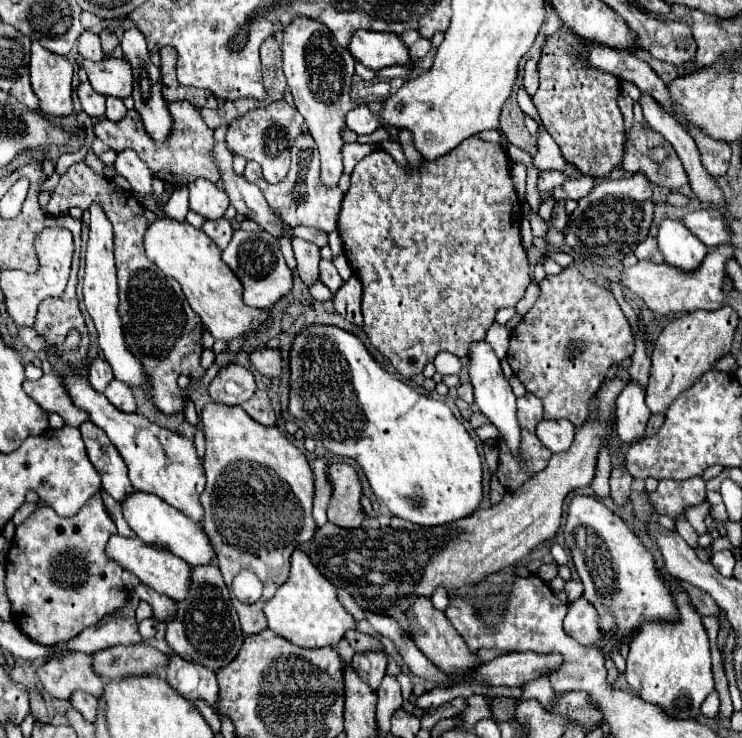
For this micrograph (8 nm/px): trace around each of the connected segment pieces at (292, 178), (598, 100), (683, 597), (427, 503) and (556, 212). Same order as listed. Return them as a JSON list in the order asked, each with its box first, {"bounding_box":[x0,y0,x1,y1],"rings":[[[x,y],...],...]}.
[{"bounding_box":[245,134,343,234],"rings":[[[299,134],[299,138],[295,140],[295,144],[291,148],[291,168],[289,168],[287,176],[283,178],[283,184],[271,186],[269,182],[265,182],[261,176],[261,166],[257,162],[247,162],[245,178],[261,188],[261,192],[267,198],[267,202],[271,204],[271,208],[291,228],[303,224],[303,226],[319,228],[327,234],[337,230],[337,221],[343,202],[343,190],[339,186],[337,188],[323,186],[323,182],[319,178],[319,152],[315,150],[315,140],[311,138],[311,134]]]},{"bounding_box":[533,26,625,178],"rings":[[[567,26],[547,38],[539,60],[539,90],[533,96],[533,104],[565,160],[581,174],[605,178],[623,158],[625,126],[617,96],[619,80],[613,74],[577,60],[577,36]]]},{"bounding_box":[625,578,715,718],"rings":[[[665,578],[665,582],[675,596],[681,622],[647,622],[647,626],[643,626],[643,630],[631,638],[625,678],[643,702],[659,706],[667,716],[697,718],[701,714],[701,704],[715,688],[711,676],[709,638],[701,624],[701,616],[691,610],[687,594],[679,590],[679,584],[673,578]]]},{"bounding_box":[289,326,483,526],"rings":[[[307,326],[293,342],[293,348],[291,348],[291,400],[289,400],[289,412],[295,416],[295,420],[299,420],[301,424],[305,424],[311,434],[317,438],[317,440],[323,440],[323,446],[335,454],[335,456],[343,456],[343,458],[355,458],[361,468],[365,470],[367,478],[369,478],[369,484],[377,496],[379,502],[383,502],[389,512],[397,518],[403,518],[403,520],[409,520],[413,524],[423,524],[423,526],[439,526],[439,524],[449,524],[449,522],[455,522],[459,518],[465,518],[469,514],[473,514],[481,500],[483,500],[483,468],[481,468],[481,458],[479,458],[479,452],[477,452],[477,444],[475,440],[467,434],[467,430],[463,428],[463,424],[453,416],[451,408],[443,402],[443,400],[433,400],[433,398],[427,398],[419,392],[415,392],[411,386],[407,386],[405,382],[397,380],[393,374],[385,372],[373,358],[371,354],[365,350],[363,342],[337,328],[337,326]]]},{"bounding_box":[553,200,569,230],"rings":[[[557,200],[555,208],[553,208],[553,224],[555,224],[555,228],[563,230],[567,226],[567,222],[569,222],[569,214],[565,212],[565,202]]]}]

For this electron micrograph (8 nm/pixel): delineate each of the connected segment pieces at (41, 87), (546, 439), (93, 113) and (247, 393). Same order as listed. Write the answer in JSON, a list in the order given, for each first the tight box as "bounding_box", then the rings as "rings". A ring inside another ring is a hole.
[{"bounding_box":[29,42,73,116],"rings":[[[33,42],[29,76],[31,88],[39,98],[39,110],[43,114],[69,116],[73,112],[71,104],[73,64],[69,62],[69,58],[51,54],[39,42]]]},{"bounding_box":[537,420,575,452],"rings":[[[541,420],[537,436],[551,452],[563,452],[573,442],[575,426],[569,420]]]},{"bounding_box":[77,80,105,118],"rings":[[[89,80],[79,84],[77,96],[79,96],[79,102],[81,102],[83,110],[85,110],[91,118],[101,118],[101,116],[105,114],[105,96],[103,96],[103,94],[97,94],[97,92],[91,88]]]},{"bounding_box":[209,364,257,406],"rings":[[[241,364],[223,366],[209,384],[209,396],[213,402],[235,406],[243,404],[257,390],[255,376]]]}]

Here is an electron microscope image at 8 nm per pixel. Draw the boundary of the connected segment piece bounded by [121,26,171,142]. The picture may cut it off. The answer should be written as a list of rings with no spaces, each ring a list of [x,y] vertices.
[[[131,26],[131,28],[125,30],[125,34],[121,38],[121,48],[123,48],[123,54],[125,54],[127,62],[131,64],[131,70],[133,70],[133,94],[131,96],[135,100],[135,110],[141,114],[143,124],[147,128],[147,134],[151,134],[151,138],[155,142],[165,142],[167,134],[171,132],[171,114],[169,114],[167,102],[161,94],[161,72],[151,62],[147,40],[135,26]]]

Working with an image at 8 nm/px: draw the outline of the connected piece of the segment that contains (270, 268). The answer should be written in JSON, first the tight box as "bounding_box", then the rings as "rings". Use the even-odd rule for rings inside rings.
{"bounding_box":[223,230,293,308],"rings":[[[235,230],[229,246],[223,250],[223,260],[243,282],[243,300],[247,300],[249,306],[273,308],[281,298],[285,298],[293,290],[293,272],[279,250],[279,242],[265,230]]]}

